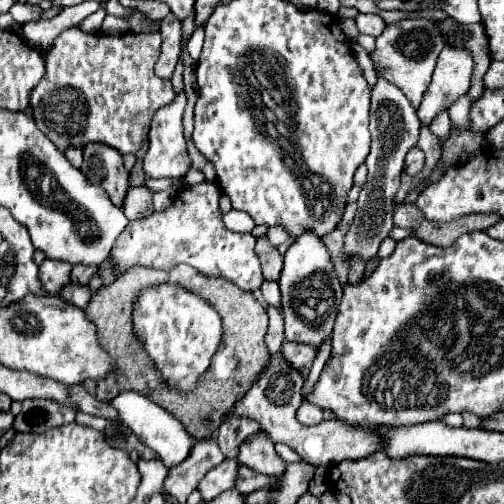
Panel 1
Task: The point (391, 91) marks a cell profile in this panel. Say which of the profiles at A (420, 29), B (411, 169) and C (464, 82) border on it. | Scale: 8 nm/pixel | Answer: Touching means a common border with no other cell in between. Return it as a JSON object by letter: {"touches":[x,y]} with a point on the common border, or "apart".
{"A":{"touches":[398,88]},"B":{"touches":[405,156]},"C":{"touches":[417,116]}}

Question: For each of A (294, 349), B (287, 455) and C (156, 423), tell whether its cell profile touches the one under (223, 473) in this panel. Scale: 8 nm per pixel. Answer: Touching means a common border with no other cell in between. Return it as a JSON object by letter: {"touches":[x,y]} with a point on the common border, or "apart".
{"A":"apart","B":"apart","C":"apart"}

